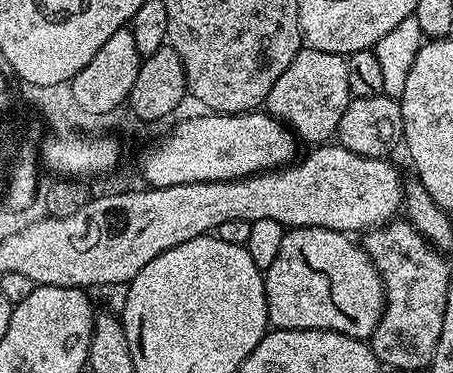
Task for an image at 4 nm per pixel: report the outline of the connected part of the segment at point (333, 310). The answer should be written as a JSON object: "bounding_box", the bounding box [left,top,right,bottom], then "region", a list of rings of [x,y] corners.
{"bounding_box":[264,226,386,339],"region":[[[296,226],[287,229],[284,240],[280,243],[280,253],[276,255],[276,260],[272,260],[272,264],[264,271],[266,280],[266,316],[271,327],[280,330],[331,330],[332,332],[340,332],[344,336],[352,336],[353,338],[369,339],[374,330],[380,324],[382,312],[386,308],[386,290],[382,286],[382,278],[378,274],[372,260],[366,251],[362,249],[357,241],[354,242],[349,233],[341,230],[330,230],[327,226]]]}

